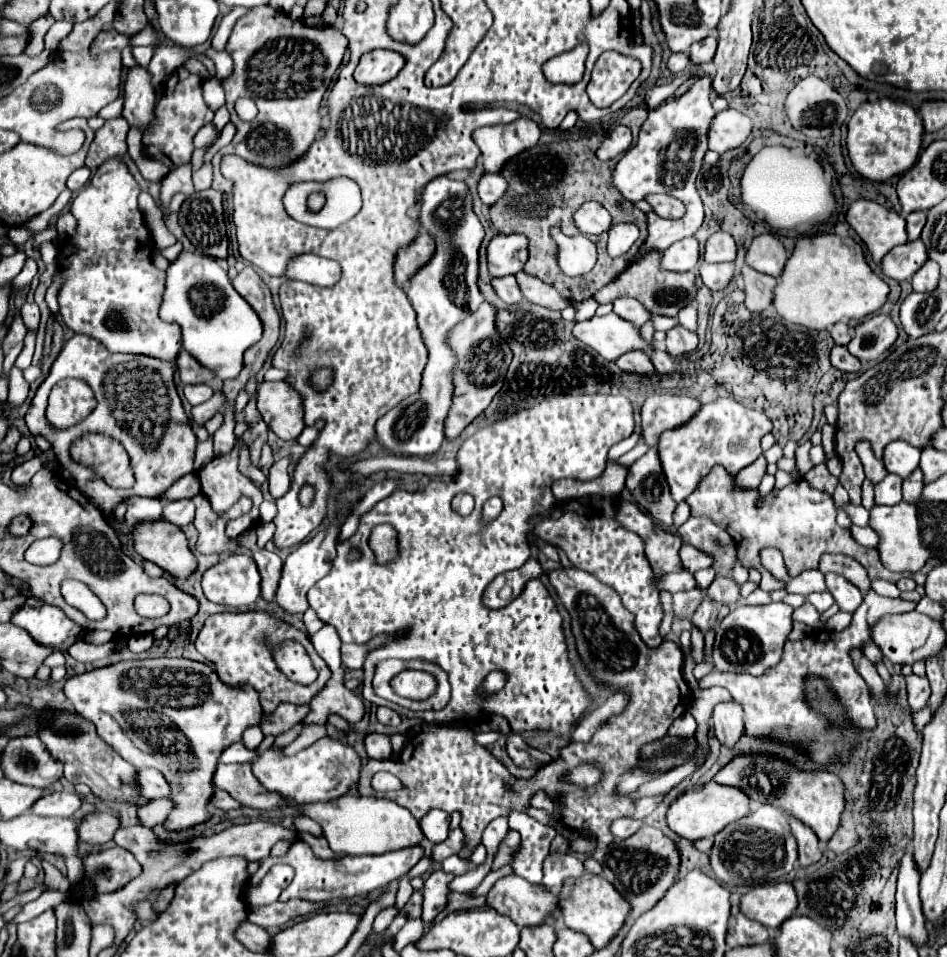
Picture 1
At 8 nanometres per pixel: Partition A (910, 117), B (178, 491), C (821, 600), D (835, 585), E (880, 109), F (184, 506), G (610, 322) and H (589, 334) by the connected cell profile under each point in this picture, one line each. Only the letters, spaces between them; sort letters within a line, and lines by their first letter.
A E
B
C
D
F
G H

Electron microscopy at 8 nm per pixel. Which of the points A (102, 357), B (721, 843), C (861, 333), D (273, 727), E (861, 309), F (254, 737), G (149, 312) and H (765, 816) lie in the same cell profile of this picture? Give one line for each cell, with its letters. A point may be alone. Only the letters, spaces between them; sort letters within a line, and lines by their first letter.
A
B H
C
D
E
F
G

